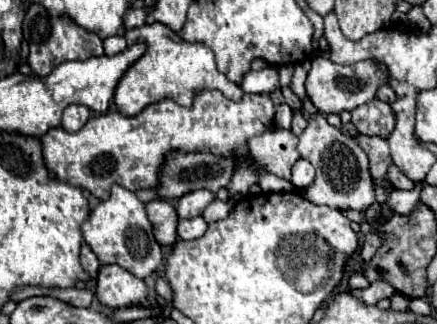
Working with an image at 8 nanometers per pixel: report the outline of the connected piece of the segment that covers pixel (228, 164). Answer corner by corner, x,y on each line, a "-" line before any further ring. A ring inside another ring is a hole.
208,153
172,155
168,167
160,171
160,187
156,187
156,191
168,201
176,201
196,189
210,189
216,193
220,187
228,185
232,171
232,157
216,157

